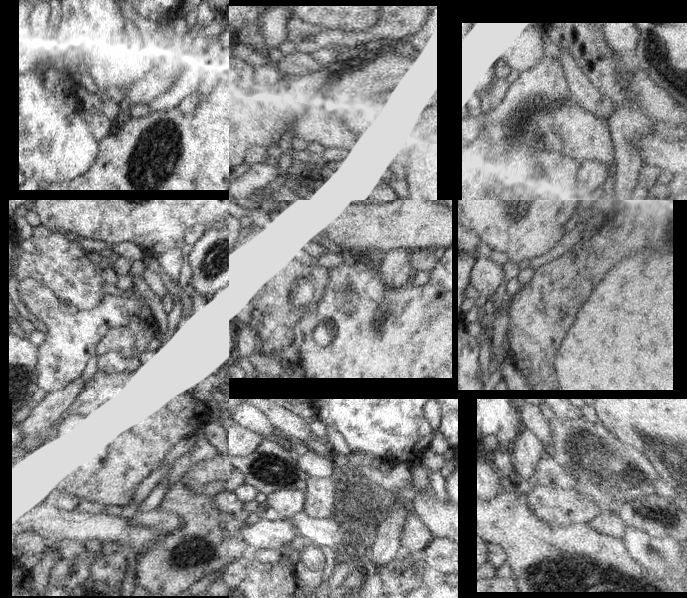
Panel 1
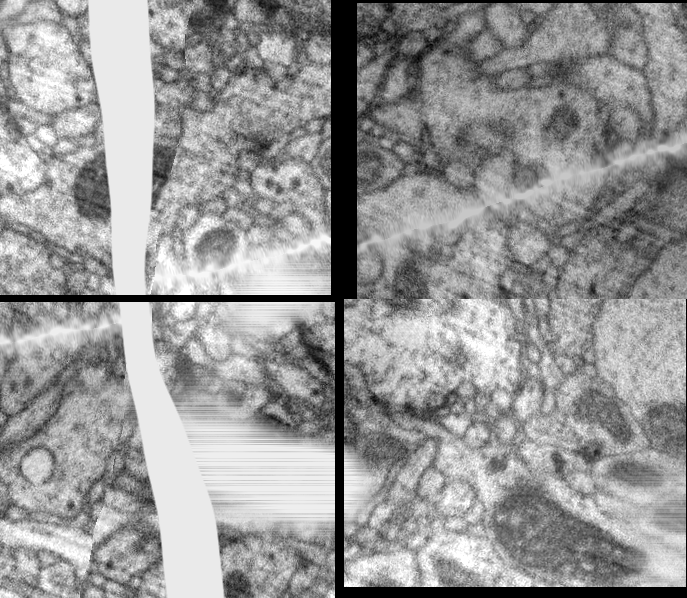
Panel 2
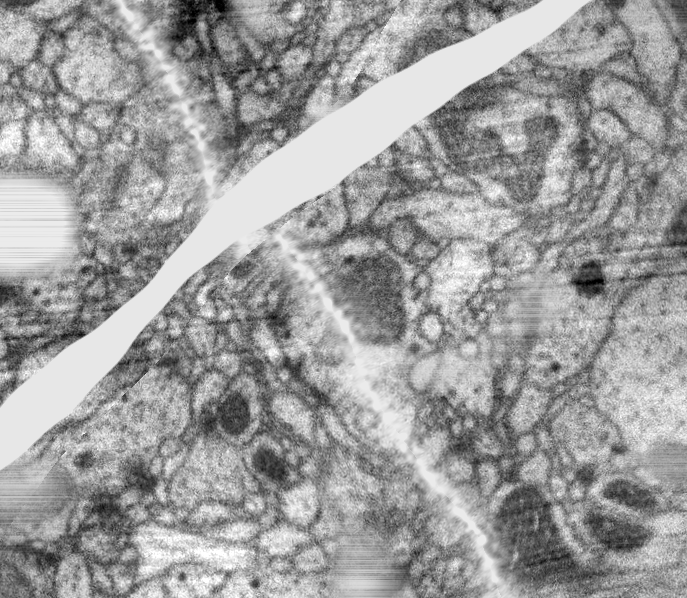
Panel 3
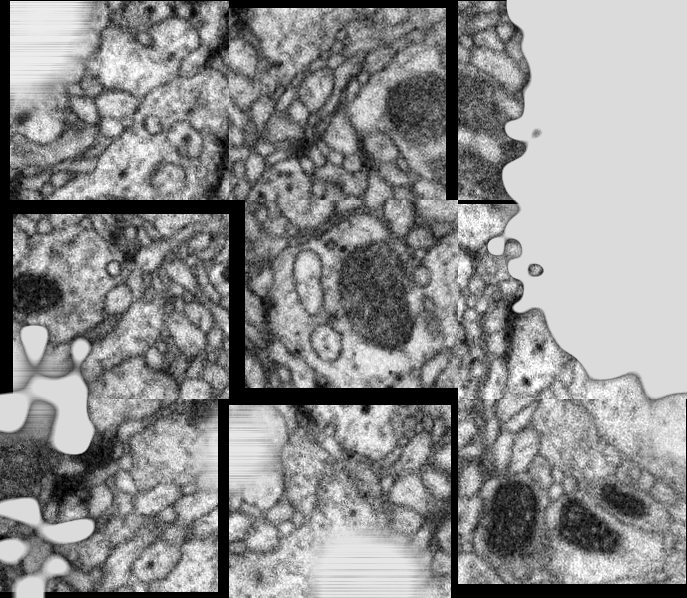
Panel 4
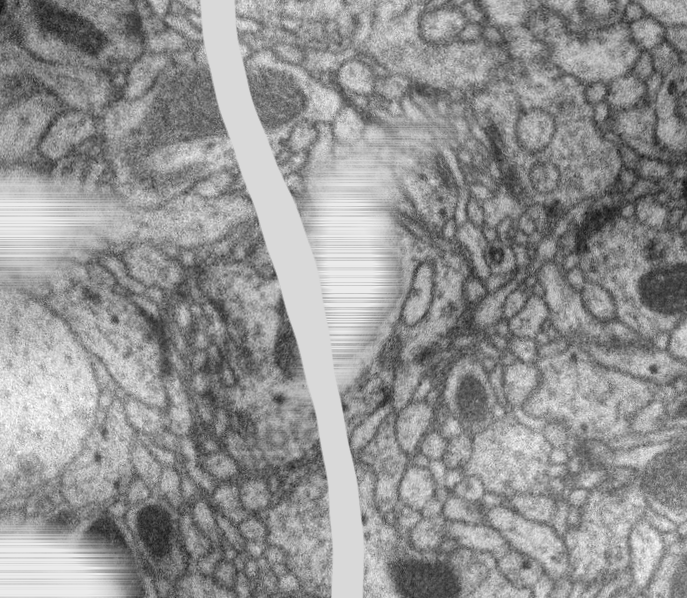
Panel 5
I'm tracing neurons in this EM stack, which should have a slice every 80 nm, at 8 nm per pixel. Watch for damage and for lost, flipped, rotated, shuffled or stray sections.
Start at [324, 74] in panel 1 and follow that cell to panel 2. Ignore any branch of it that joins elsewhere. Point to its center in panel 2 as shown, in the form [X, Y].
[396, 88]

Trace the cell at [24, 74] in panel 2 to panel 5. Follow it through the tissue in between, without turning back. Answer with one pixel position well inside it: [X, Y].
[603, 55]

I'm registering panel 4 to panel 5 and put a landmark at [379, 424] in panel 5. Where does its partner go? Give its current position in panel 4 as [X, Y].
[310, 426]

